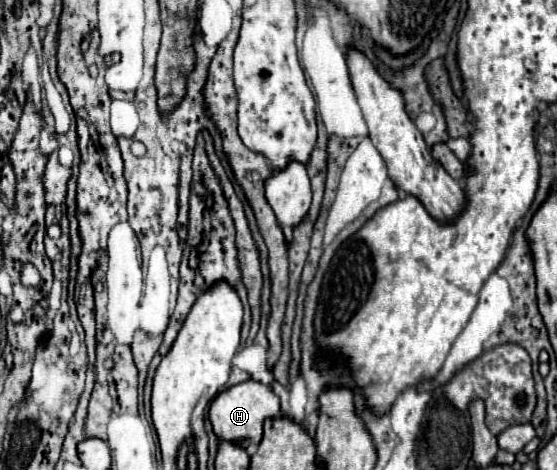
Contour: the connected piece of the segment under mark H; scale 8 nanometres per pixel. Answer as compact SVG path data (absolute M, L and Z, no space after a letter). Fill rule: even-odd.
M249 379L249 381L243 381L239 385L233 385L233 387L225 389L223 393L219 393L215 397L215 401L211 403L209 419L211 419L213 431L219 439L231 441L231 443L247 449L249 453L253 453L261 443L263 421L267 417L277 417L279 413L281 413L279 397L273 393L271 385L263 385L259 381Z

